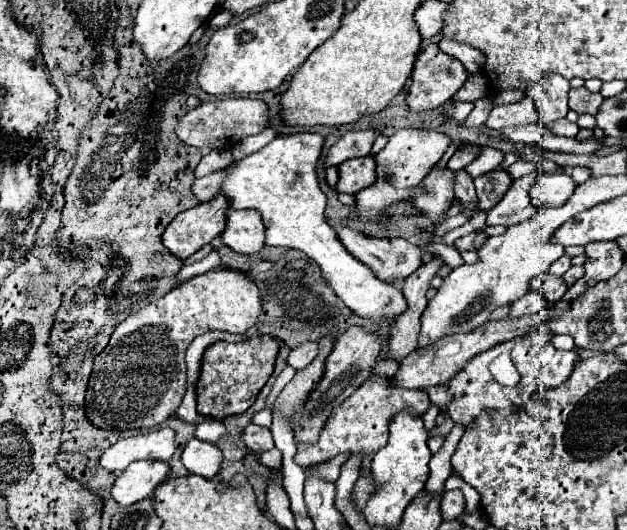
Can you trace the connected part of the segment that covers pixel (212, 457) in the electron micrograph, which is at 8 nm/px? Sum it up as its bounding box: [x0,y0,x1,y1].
[181,438,221,480]

